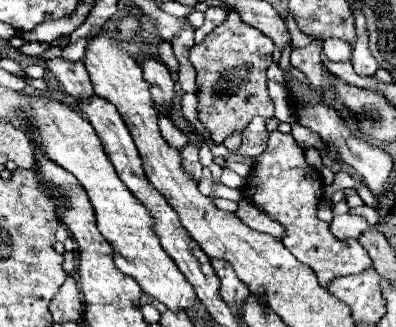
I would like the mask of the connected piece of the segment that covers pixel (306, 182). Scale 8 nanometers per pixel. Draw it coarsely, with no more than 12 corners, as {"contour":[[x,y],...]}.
{"contour":[[269,134],[245,196],[285,226],[323,288],[367,256],[321,226],[319,172],[291,134]]}

